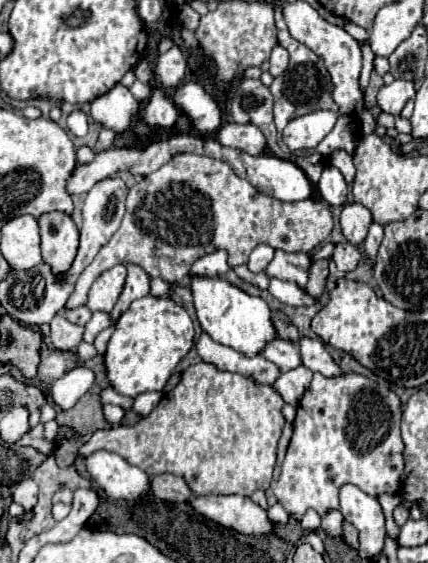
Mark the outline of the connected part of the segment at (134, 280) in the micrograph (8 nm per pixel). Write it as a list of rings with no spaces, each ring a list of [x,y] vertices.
[[[125,264],[127,266],[127,280],[125,280],[125,286],[123,286],[123,292],[119,296],[119,302],[115,304],[115,308],[111,310],[111,316],[117,320],[121,312],[125,312],[129,308],[129,304],[135,300],[135,298],[143,298],[151,292],[151,278],[149,274],[135,266],[135,264]]]

